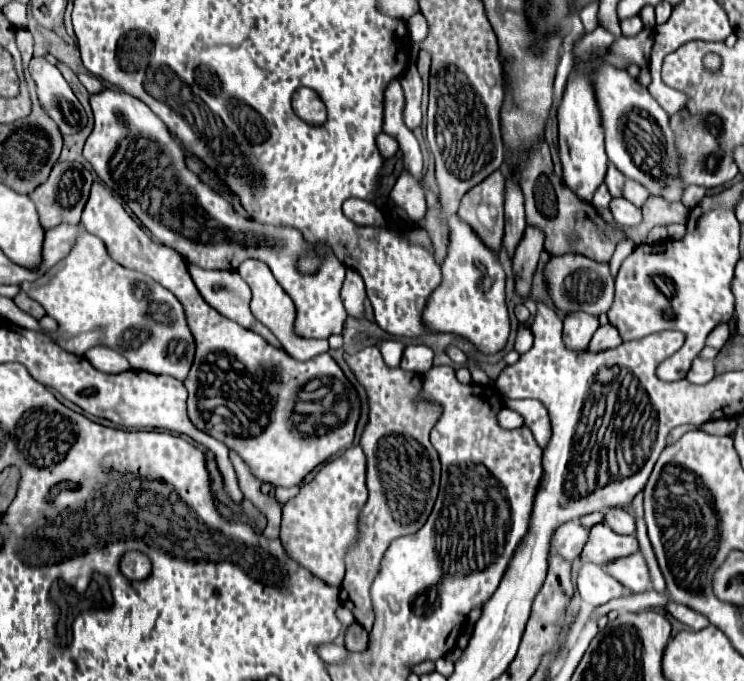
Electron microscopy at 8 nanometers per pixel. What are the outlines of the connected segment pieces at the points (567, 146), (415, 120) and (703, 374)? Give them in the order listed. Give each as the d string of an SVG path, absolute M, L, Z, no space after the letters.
M572 73L568 79L562 103L558 107L558 145L564 183L568 189L574 189L582 201L590 203L594 191L604 181L608 157L604 151L604 129L600 123L600 111L594 99L592 81L584 73Z
M410 97L406 99L406 107L404 107L404 121L406 121L408 129L416 129L416 127L420 127L420 121L422 121L420 103L418 103L418 107L414 107L414 103L410 101Z
M694 359L690 371L688 371L688 381L690 383L708 383L714 377L714 365L712 361L702 361L702 359Z

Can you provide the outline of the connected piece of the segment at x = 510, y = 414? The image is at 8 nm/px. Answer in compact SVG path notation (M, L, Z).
M507 407L501 409L497 416L497 420L502 428L508 430L518 428L524 423L523 417L520 414L508 409Z

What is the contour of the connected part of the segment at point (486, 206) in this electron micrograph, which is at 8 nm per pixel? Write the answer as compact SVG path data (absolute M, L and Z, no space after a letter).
M496 171L474 189L468 189L458 207L458 217L472 225L480 241L494 253L500 251L504 235L504 187L506 179Z

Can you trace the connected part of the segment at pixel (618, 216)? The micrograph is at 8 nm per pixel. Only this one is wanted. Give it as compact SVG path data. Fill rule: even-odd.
M624 197L612 199L612 201L610 201L610 211L612 211L614 219L620 223L620 227L638 225L640 219L642 219L640 209L636 209L636 205L632 205L630 201L626 201Z

